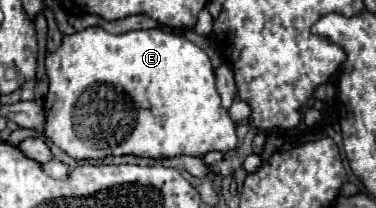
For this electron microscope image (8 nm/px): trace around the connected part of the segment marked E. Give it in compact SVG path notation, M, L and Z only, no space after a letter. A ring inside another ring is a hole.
M86 28L82 32L66 34L62 38L60 48L46 54L46 74L48 74L48 94L44 100L44 112L46 112L44 134L58 148L62 148L66 154L70 154L76 160L102 160L106 156L126 156L126 154L150 156L150 158L172 158L172 156L180 156L180 154L192 154L192 156L202 158L204 154L208 154L212 150L228 152L238 142L236 140L236 126L234 126L232 118L228 116L228 112L220 106L220 94L216 90L216 78L214 78L214 70L212 70L208 54L200 46L186 40L184 36L164 32L160 28L134 30L134 32L126 32L126 34L110 34L102 28Z

